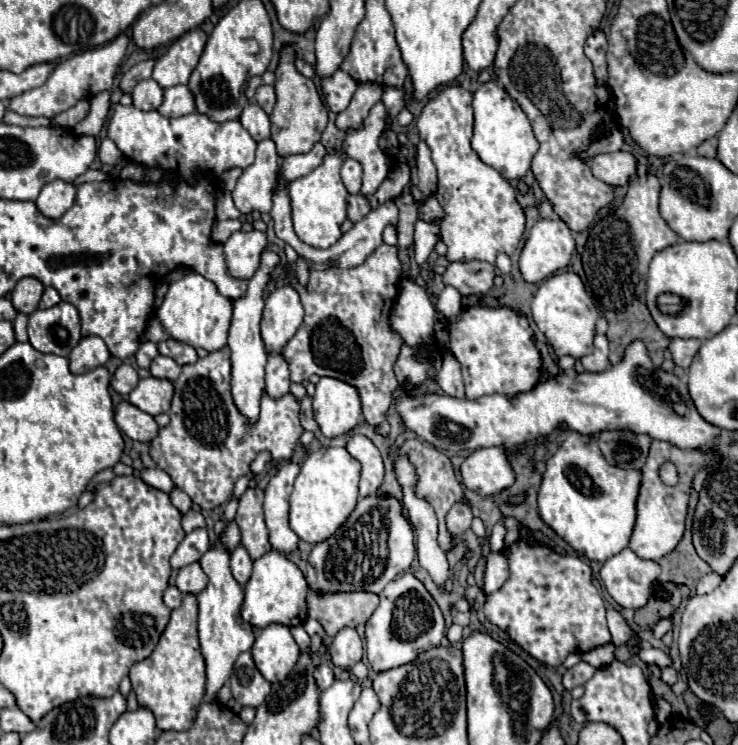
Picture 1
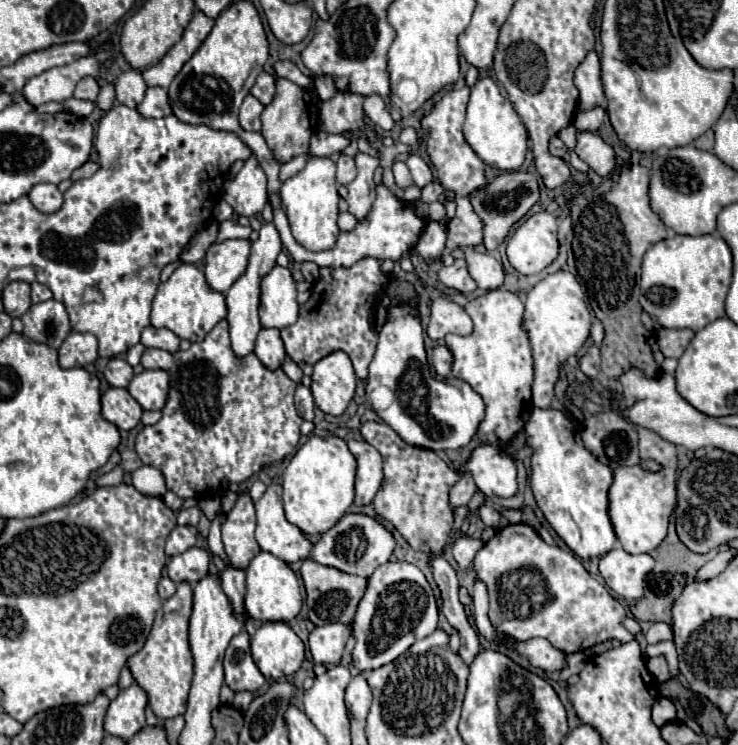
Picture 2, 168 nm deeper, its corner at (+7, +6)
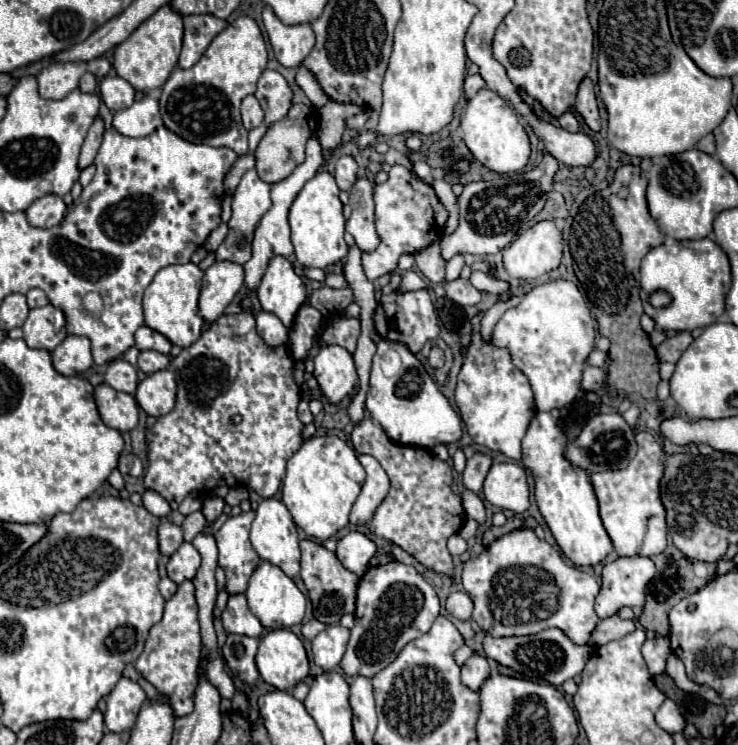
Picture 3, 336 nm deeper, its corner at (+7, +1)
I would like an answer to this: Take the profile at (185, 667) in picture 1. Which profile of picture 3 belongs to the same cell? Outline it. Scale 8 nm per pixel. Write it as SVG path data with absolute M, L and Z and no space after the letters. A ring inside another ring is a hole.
M187 579L179 585L177 593L165 603L163 619L149 631L145 649L135 661L135 667L147 681L155 685L159 693L163 693L169 699L175 717L183 717L193 711L193 693L203 673L201 657L203 653L201 653L201 633L197 621L195 587L193 581Z

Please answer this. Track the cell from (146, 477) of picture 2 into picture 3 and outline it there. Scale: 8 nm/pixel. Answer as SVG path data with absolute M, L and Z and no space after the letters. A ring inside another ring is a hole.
M145 491L143 493L143 505L155 517L167 517L169 511L171 511L169 503L165 499L161 499L161 495L157 495L155 491Z

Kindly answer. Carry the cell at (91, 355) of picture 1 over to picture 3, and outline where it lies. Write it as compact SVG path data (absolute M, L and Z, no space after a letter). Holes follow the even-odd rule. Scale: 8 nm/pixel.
M67 335L51 351L51 359L53 359L53 367L61 375L77 375L77 373L87 371L93 363L89 339L77 337L77 335Z

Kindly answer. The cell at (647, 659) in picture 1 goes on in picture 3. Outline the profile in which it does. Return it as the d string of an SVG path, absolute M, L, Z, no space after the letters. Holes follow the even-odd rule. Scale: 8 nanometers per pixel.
M673 653L667 659L667 673L673 677L673 681L677 683L679 689L683 689L687 693L699 693L701 691L701 685L699 683L693 683L691 679L687 679L685 667L683 667L681 659L677 659L677 655L673 655Z

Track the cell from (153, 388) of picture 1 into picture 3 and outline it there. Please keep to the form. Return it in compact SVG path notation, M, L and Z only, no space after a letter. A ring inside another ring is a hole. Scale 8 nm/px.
M163 369L163 371L151 373L139 383L135 399L147 415L161 417L175 407L175 395L177 395L175 373L169 369Z

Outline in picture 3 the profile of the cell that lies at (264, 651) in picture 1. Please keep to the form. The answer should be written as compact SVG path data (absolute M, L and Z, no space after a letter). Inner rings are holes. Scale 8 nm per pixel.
M289 629L267 631L259 639L257 669L271 687L291 691L309 675L309 661L301 639Z

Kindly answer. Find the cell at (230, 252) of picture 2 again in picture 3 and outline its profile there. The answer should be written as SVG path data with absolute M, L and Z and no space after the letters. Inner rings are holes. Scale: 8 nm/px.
M213 263L203 277L203 287L199 295L199 317L205 325L217 321L225 307L235 299L243 287L243 267L233 267L233 263Z

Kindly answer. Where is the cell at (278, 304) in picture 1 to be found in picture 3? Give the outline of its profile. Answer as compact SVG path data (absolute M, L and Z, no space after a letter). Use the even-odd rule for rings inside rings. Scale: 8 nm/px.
M275 255L269 261L257 295L265 311L275 313L281 323L285 323L285 327L291 327L297 307L301 307L305 301L307 291L303 279L293 271L291 261L287 257Z

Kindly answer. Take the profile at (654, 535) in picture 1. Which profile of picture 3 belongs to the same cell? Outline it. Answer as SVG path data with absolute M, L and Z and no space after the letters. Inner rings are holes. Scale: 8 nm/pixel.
M649 431L637 433L637 455L621 471L591 473L591 485L599 501L599 515L605 531L609 533L617 555L633 557L653 557L665 551L667 543L667 525L665 525L665 507L661 503L659 479L663 471L661 445Z

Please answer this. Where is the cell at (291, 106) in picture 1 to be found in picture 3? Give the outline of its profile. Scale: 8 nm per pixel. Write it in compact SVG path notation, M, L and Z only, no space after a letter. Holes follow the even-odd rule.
M293 105L289 109L289 115L281 121L281 123L273 123L273 127L269 127L269 131L265 133L265 137L261 139L257 153L255 153L255 169L259 173L259 177L273 185L283 181L285 177L291 175L291 171L303 163L305 159L305 143L309 139L309 135L313 135L317 131L317 113L315 109L307 107L307 105Z

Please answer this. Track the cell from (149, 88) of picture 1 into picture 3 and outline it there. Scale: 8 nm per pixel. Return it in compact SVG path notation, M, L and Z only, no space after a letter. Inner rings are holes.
M103 77L101 85L101 99L111 111L121 111L129 107L135 99L135 89L121 77Z

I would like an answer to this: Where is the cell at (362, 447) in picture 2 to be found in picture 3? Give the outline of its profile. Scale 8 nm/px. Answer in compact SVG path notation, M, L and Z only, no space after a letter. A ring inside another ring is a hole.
M359 455L359 463L363 465L367 479L363 483L363 489L351 509L349 523L351 525L365 525L371 521L375 509L381 505L389 491L389 477L385 469L379 465L379 461L371 455Z

